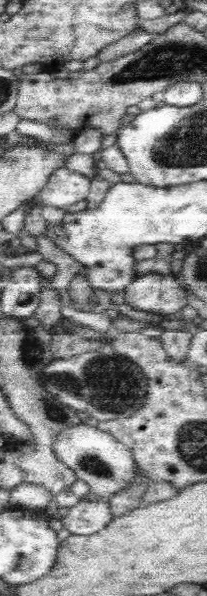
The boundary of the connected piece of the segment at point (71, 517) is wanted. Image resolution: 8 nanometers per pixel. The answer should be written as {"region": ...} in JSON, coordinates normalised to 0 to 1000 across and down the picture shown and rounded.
{"region":[[[473,836],[469,839],[440,839],[440,842],[386,839],[333,854],[324,864],[290,874],[343,898],[435,898],[507,886],[546,867],[522,841]]]}

